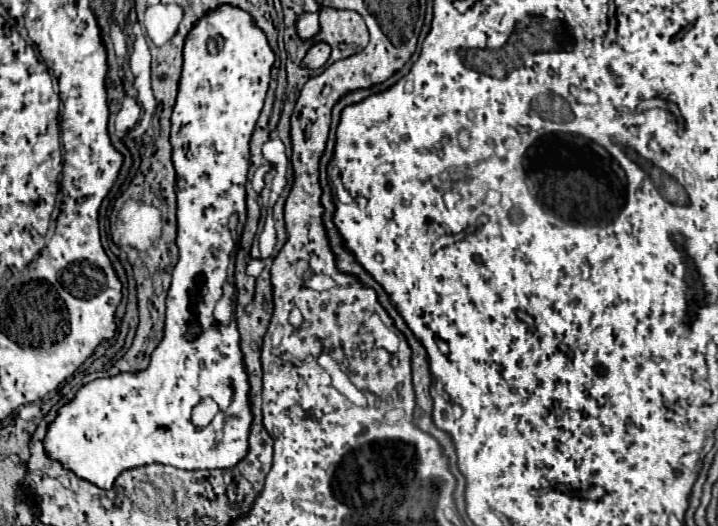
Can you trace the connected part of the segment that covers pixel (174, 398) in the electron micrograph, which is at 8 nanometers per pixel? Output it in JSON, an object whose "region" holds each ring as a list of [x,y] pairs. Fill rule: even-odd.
{"region":[[[221,5],[199,19],[185,41],[183,75],[171,117],[171,145],[177,175],[176,245],[179,259],[173,269],[173,283],[167,295],[163,341],[153,351],[151,363],[145,371],[133,375],[119,373],[115,377],[95,379],[83,385],[75,399],[59,409],[59,415],[49,425],[45,437],[49,457],[57,459],[65,469],[71,469],[75,475],[101,489],[111,489],[121,471],[141,465],[163,463],[179,469],[227,469],[237,465],[247,455],[253,415],[249,405],[249,377],[243,363],[236,319],[233,317],[228,325],[217,325],[211,329],[211,317],[223,295],[223,285],[233,283],[235,279],[237,243],[247,219],[245,187],[249,169],[249,139],[263,107],[273,61],[275,55],[265,33],[251,21],[249,13],[231,5]],[[215,37],[223,39],[223,47],[217,53],[209,53],[207,43]],[[231,215],[237,217],[235,231],[229,229]],[[205,395],[219,405],[219,413],[207,427],[197,429],[191,423],[191,411]]]}

